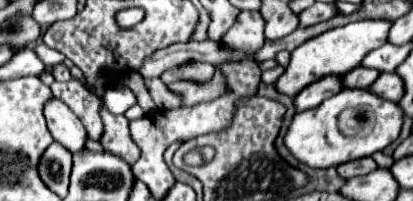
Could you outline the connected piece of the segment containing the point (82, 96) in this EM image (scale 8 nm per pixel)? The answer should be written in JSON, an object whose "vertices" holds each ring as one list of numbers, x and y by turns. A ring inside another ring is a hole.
{"vertices":[[72,79,70,83,54,83,50,89,54,97,66,103,74,111,74,115,82,121,82,125,88,131,88,137,94,141,100,141,102,137,100,99,88,93,76,79]]}

